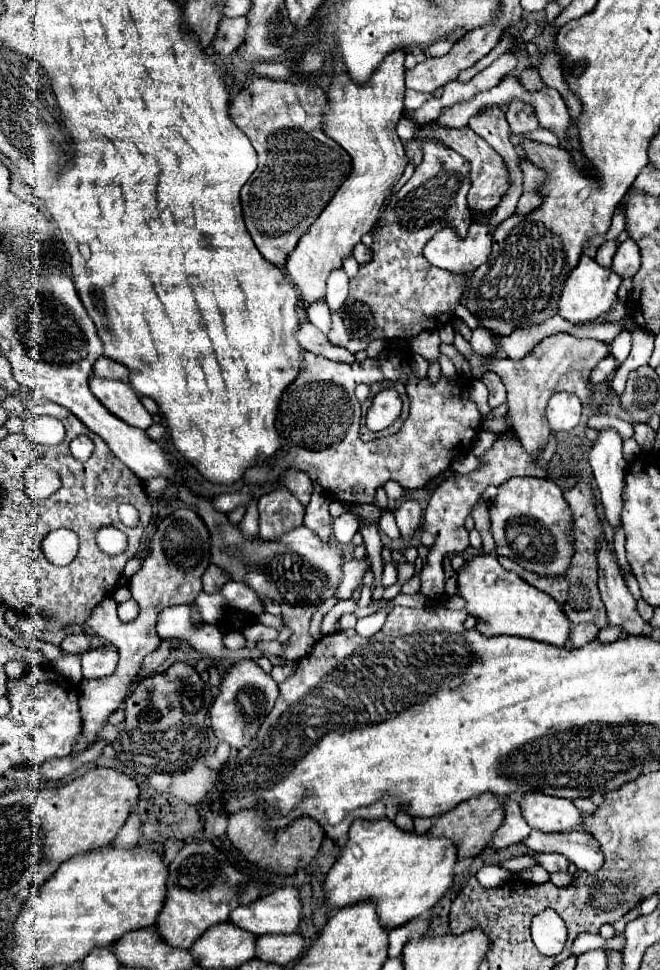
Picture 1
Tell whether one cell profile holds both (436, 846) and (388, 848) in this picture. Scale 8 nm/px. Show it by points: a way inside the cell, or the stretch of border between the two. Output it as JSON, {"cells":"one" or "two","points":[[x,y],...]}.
{"cells":"one","points":[[410,845]]}

